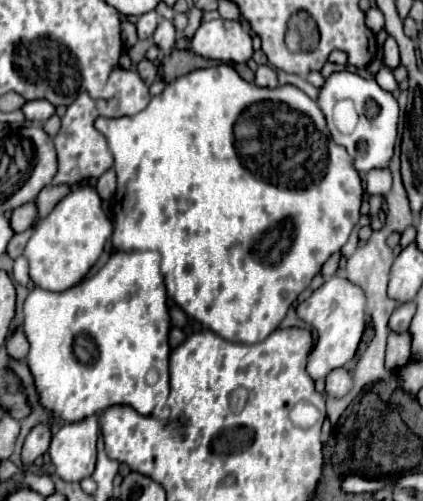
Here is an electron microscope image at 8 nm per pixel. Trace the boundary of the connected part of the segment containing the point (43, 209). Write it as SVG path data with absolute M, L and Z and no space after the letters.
M48 185L46 189L42 189L42 193L36 199L38 205L38 217L48 217L50 211L54 209L54 205L58 205L58 201L62 201L66 195L70 193L68 185Z

